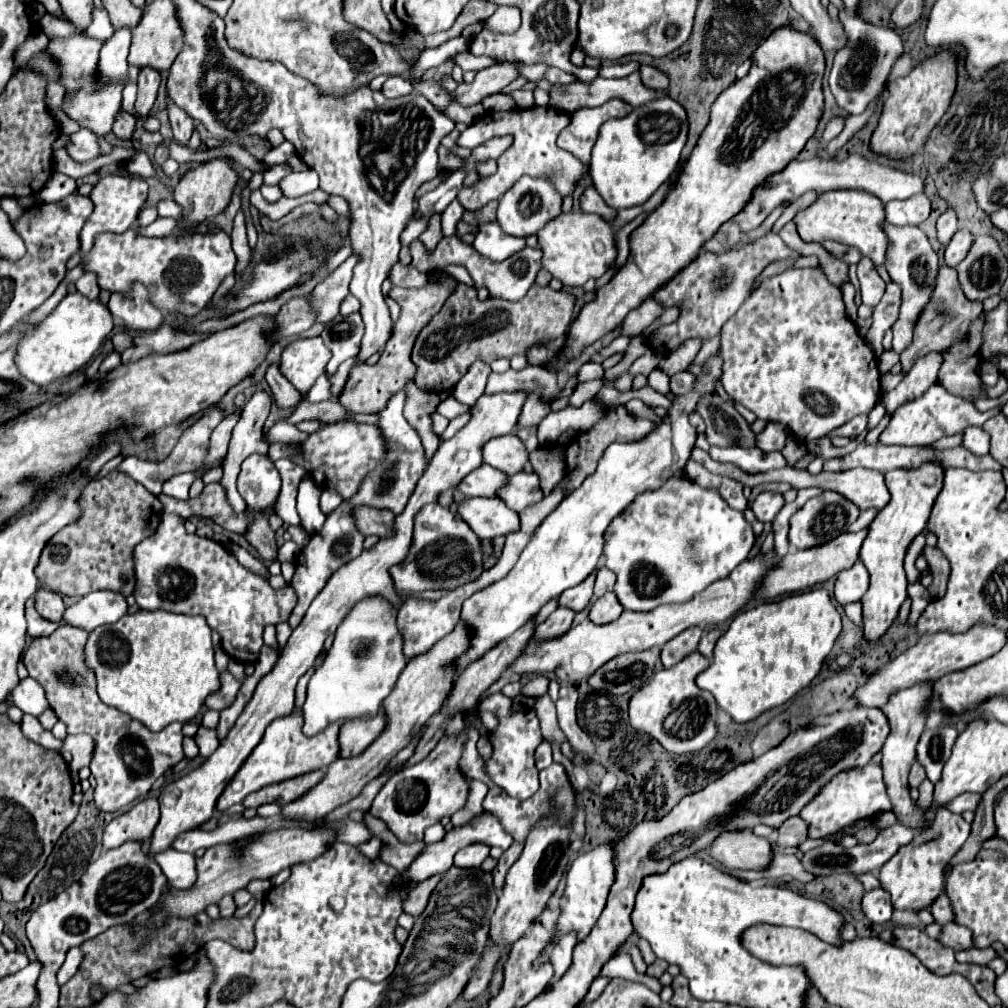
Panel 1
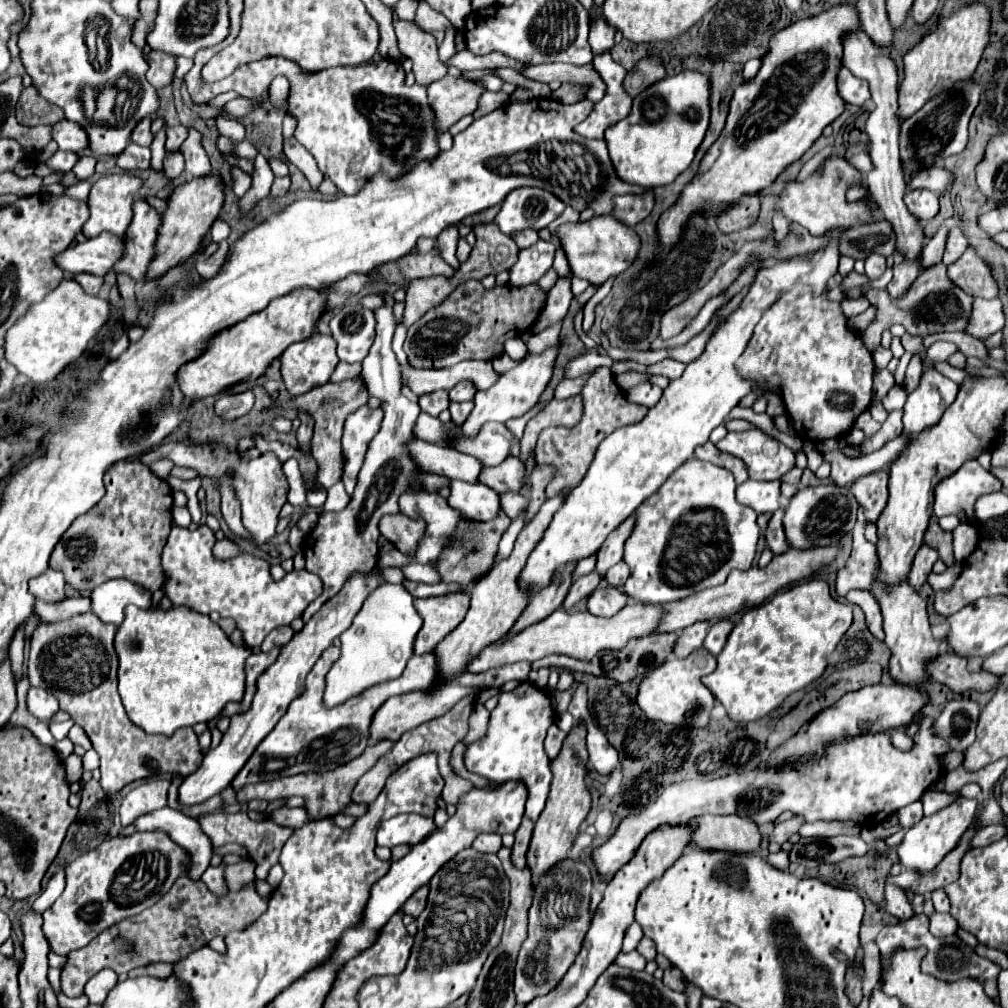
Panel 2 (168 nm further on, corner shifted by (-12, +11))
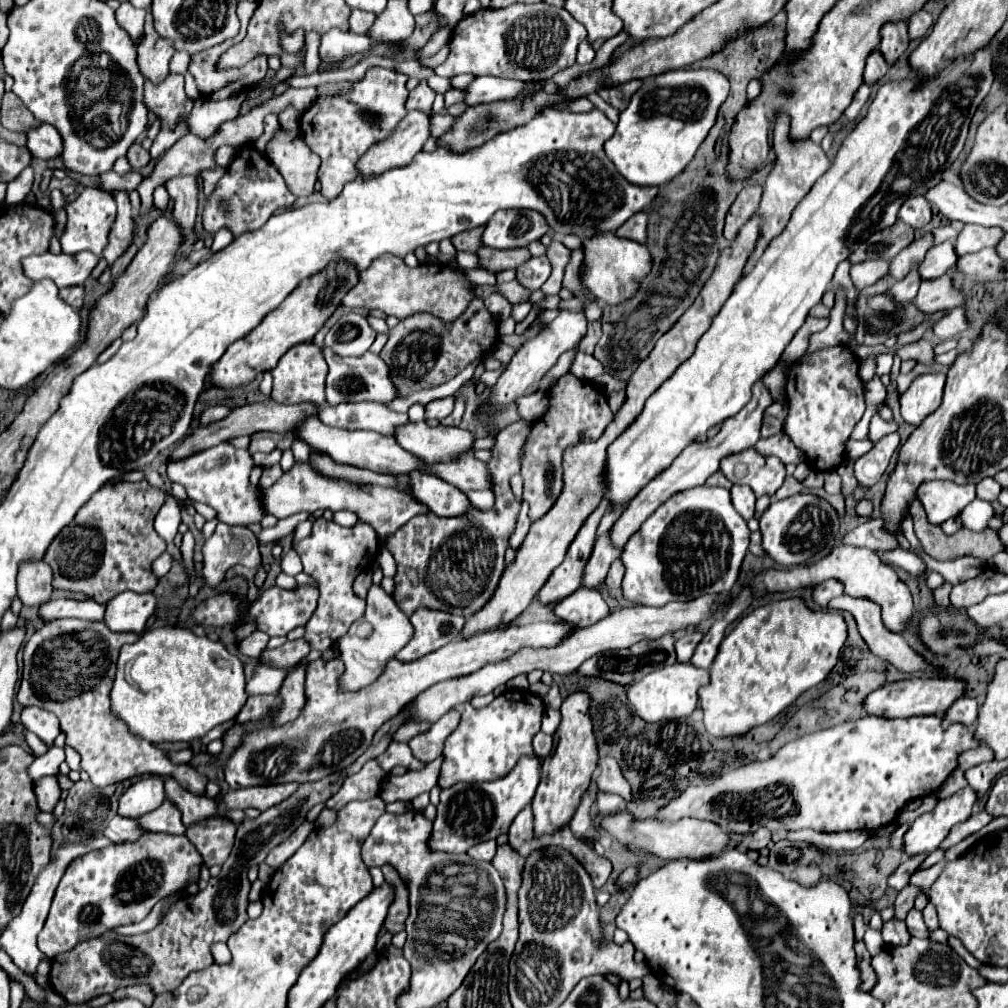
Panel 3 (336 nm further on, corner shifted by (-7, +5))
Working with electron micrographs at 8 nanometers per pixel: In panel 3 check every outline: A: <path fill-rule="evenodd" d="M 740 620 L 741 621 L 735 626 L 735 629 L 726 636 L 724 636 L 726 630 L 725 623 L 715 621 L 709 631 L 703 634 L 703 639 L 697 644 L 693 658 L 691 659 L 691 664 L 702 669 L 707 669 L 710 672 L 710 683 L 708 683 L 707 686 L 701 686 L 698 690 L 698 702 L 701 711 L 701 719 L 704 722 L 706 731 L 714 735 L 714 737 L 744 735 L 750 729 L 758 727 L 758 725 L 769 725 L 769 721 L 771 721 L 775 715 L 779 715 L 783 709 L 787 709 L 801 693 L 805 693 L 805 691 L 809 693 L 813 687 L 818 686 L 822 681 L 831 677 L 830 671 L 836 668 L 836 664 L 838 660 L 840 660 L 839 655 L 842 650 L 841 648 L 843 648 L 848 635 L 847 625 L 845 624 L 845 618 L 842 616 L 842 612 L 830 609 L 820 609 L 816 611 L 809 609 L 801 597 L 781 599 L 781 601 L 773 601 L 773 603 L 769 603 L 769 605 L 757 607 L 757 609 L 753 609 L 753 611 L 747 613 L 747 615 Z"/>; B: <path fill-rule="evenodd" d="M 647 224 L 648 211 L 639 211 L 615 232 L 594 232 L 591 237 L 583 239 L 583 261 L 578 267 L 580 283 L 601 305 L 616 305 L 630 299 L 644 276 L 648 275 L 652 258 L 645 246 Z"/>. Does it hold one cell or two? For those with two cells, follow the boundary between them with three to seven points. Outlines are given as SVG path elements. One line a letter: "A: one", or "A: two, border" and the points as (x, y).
A: two, border (724, 636), (718, 645), (708, 670)
B: two, border (613, 232), (618, 236), (630, 238), (644, 244)

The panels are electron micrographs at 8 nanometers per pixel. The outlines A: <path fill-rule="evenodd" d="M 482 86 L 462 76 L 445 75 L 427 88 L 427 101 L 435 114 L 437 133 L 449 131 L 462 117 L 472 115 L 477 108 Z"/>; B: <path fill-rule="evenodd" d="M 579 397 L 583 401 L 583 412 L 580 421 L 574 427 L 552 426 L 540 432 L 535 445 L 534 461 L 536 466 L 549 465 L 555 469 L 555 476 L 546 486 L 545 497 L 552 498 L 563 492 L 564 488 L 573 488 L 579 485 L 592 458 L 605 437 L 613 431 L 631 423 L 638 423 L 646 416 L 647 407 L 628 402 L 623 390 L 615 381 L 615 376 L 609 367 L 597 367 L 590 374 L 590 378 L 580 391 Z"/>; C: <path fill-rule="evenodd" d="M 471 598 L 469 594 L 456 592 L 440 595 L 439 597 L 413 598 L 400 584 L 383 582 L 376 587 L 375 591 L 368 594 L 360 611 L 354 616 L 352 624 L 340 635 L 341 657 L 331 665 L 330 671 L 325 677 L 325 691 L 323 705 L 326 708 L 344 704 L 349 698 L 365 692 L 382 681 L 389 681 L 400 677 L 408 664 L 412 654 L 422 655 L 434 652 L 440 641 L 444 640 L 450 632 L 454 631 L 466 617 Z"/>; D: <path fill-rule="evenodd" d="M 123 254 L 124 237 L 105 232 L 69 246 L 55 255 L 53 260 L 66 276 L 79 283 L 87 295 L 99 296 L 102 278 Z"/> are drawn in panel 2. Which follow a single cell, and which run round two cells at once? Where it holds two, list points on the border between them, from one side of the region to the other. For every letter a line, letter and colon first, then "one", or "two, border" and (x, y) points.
A: one
B: one
C: two, border (413, 598), (412, 604), (422, 619), (419, 631), (414, 637), (413, 653)
D: two, border (70, 276), (79, 272), (88, 272), (102, 277)

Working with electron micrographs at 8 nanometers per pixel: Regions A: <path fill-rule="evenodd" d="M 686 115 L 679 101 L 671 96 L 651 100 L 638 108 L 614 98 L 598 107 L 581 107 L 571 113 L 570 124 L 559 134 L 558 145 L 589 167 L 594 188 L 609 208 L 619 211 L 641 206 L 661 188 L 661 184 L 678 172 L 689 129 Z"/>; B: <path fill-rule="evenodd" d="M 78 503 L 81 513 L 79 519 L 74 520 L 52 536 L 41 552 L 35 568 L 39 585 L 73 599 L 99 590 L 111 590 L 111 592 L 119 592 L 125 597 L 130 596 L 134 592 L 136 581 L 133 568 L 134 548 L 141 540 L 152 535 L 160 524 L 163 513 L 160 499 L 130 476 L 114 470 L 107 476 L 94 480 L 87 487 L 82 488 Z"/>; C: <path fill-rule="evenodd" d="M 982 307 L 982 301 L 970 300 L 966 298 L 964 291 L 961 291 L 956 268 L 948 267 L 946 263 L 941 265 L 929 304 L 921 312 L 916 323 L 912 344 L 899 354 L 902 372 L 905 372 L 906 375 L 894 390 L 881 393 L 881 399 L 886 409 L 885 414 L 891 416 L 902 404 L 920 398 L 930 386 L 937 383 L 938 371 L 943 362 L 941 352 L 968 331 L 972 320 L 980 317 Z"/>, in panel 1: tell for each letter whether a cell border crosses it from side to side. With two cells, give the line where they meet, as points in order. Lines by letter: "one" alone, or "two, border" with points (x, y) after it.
A: two, border (633, 109), (622, 117), (608, 119), (599, 128), (590, 152), (588, 166)
B: one
C: two, border (940, 353), (938, 351), (930, 351), (924, 354), (911, 365), (906, 373)

